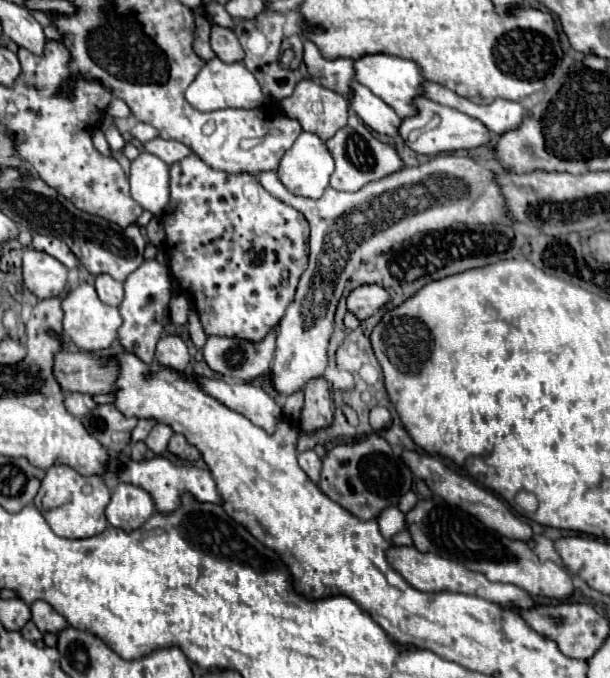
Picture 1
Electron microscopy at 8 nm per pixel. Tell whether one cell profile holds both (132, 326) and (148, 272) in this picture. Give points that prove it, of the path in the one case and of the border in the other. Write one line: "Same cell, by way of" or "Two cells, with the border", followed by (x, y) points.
Same cell, by way of (125, 312), (142, 269)

